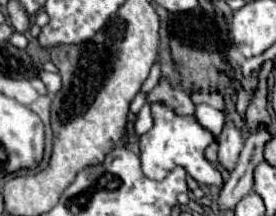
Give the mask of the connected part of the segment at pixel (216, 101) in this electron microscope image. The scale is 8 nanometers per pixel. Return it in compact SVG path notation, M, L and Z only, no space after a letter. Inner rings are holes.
M211 92L211 94L191 94L191 100L193 100L193 104L205 102L209 106L217 108L217 110L225 110L225 102L223 102L223 96L219 92Z

